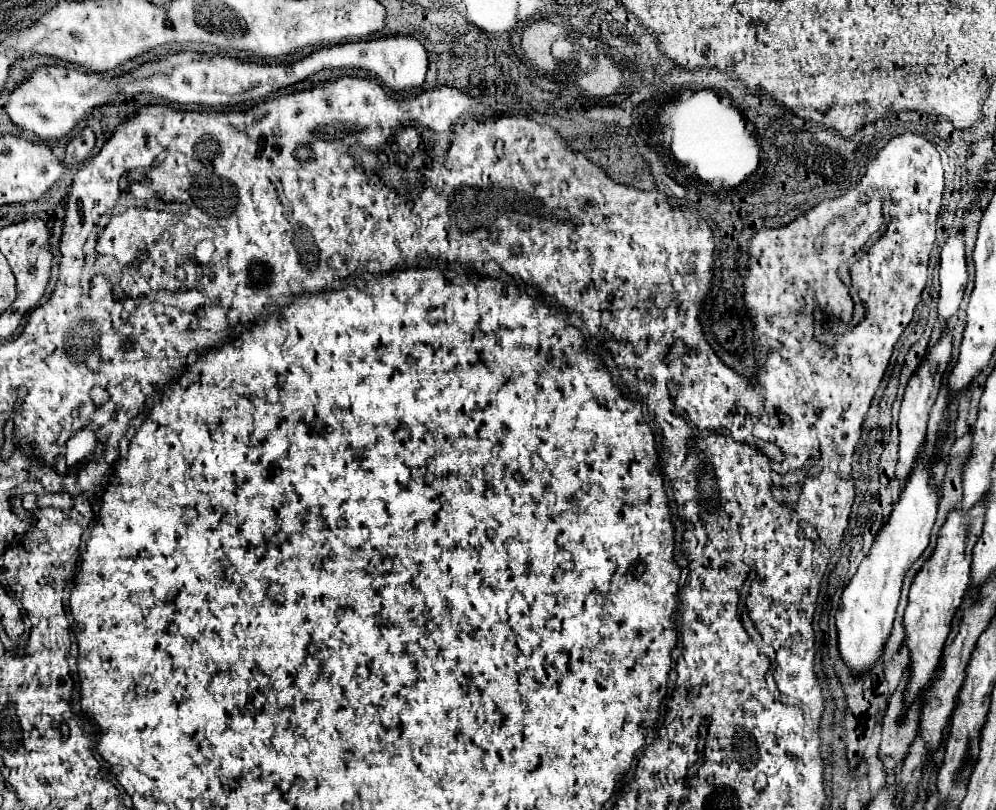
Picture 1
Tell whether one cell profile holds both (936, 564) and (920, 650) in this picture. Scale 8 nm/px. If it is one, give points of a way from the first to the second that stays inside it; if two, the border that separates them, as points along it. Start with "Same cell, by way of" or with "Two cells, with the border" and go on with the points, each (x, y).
Same cell, by way of (929, 619)

